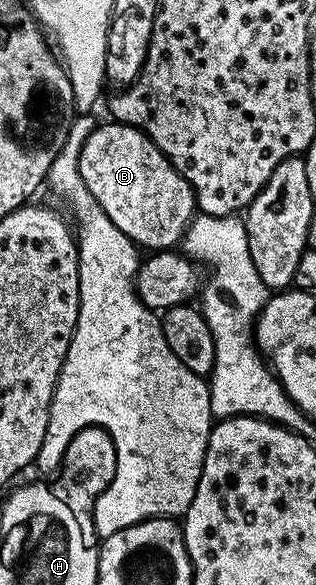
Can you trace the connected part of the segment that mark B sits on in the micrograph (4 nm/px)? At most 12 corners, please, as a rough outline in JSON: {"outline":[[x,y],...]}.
{"outline":[[98,122],[79,177],[138,248],[176,248],[191,185],[144,131]]}

